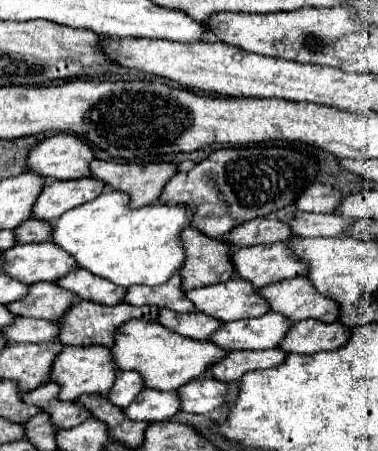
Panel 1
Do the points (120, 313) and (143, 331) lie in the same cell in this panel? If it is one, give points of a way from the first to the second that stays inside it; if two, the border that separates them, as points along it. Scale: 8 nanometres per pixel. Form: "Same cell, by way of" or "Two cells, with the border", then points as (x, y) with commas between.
Two cells, with the border (111, 349), (115, 345), (116, 331), (119, 330), (121, 326), (124, 326), (127, 322), (133, 321), (134, 319), (145, 320), (145, 322), (157, 321)

